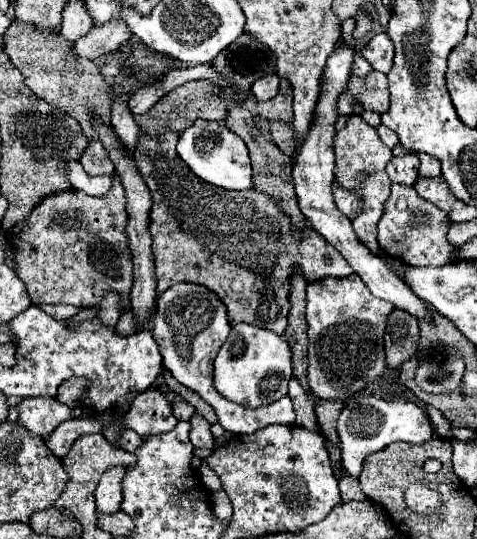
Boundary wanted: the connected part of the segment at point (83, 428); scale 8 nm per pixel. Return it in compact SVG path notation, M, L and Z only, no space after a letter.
M70 419L64 421L64 425L58 425L58 429L54 429L54 433L50 433L50 439L46 439L48 449L58 455L64 457L70 449L70 445L84 433L100 433L102 427L96 419Z

